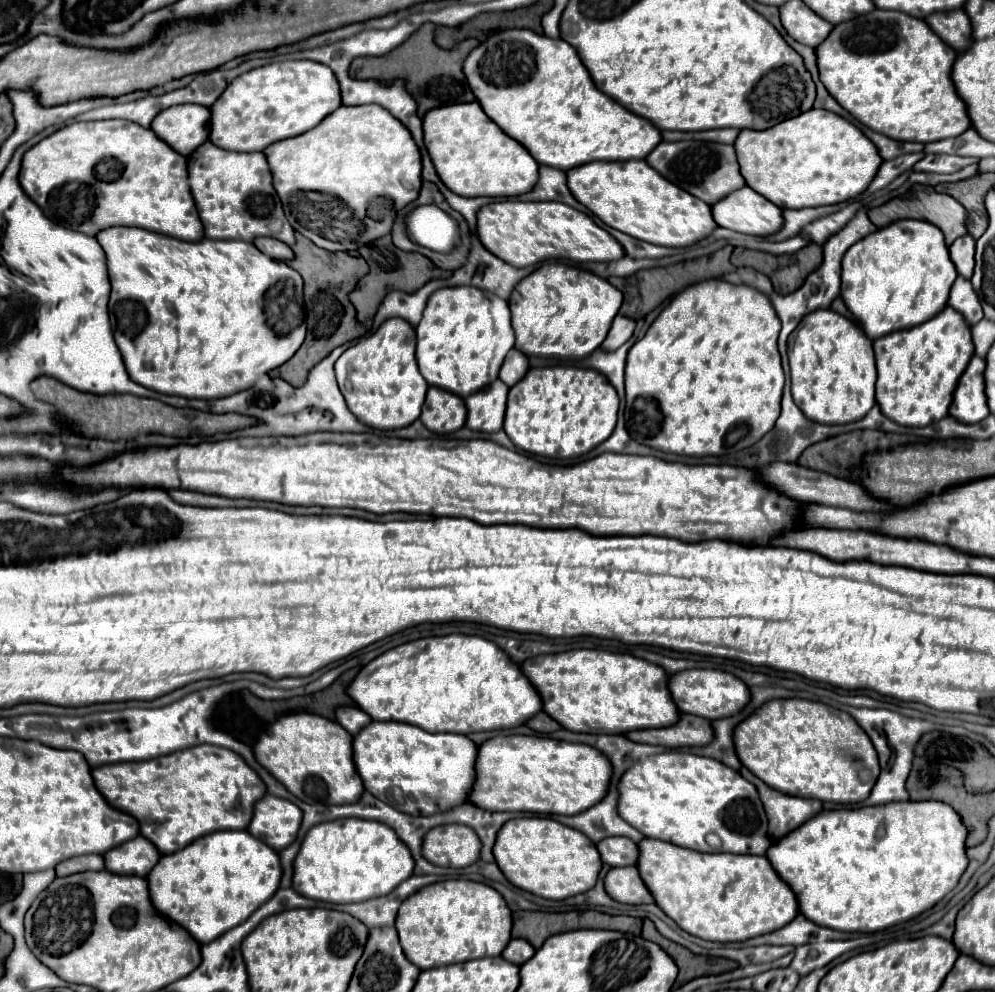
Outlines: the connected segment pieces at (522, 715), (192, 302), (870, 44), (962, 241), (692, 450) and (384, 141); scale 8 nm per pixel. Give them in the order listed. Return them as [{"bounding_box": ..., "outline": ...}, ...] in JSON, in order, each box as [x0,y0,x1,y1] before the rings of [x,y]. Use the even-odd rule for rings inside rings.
[{"bounding_box":[347,634,541,732],"outline":[[[469,634],[429,636],[391,648],[361,668],[347,694],[371,720],[407,722],[427,732],[503,730],[541,712],[541,698],[521,668],[493,642]]]},{"bounding_box":[97,226,305,398],"outline":[[[113,226],[101,230],[97,242],[105,250],[111,300],[109,318],[113,336],[123,350],[123,362],[133,382],[161,394],[183,398],[225,398],[251,388],[259,376],[285,364],[305,340],[305,324],[287,336],[277,336],[265,320],[263,296],[279,280],[295,280],[295,292],[301,294],[303,280],[299,272],[285,262],[259,252],[251,242],[209,240],[183,242],[143,228]]]},{"bounding_box":[815,10,971,142],"outline":[[[879,10],[865,16],[857,16],[849,22],[837,24],[831,34],[815,48],[819,78],[827,92],[863,126],[891,136],[899,142],[935,142],[953,138],[971,128],[965,102],[957,96],[951,82],[951,66],[955,62],[955,50],[947,46],[931,28],[919,20],[909,18],[903,12]]]},{"bounding_box":[949,234,975,278],"outline":[[[965,234],[961,238],[957,238],[951,246],[949,246],[949,252],[951,252],[951,260],[957,268],[957,272],[963,276],[963,278],[971,278],[971,272],[973,272],[973,266],[975,266],[975,260],[973,260],[973,254],[975,254],[975,240]]]},{"bounding_box":[625,278,785,456],"outline":[[[714,278],[693,284],[683,292],[679,292],[669,306],[661,310],[661,314],[653,320],[649,326],[647,334],[633,344],[627,356],[627,368],[625,368],[625,392],[627,392],[627,406],[625,406],[625,420],[629,426],[629,432],[635,440],[641,444],[647,444],[651,448],[663,450],[663,452],[673,452],[673,454],[683,454],[683,456],[717,456],[717,454],[729,454],[729,452],[739,452],[743,448],[753,446],[759,442],[773,426],[775,420],[779,418],[781,412],[781,394],[783,394],[783,384],[785,384],[785,374],[781,368],[781,356],[777,350],[777,336],[781,330],[781,320],[771,308],[771,302],[767,300],[765,294],[757,292],[751,286],[733,286],[725,278]]]},{"bounding_box":[263,106,421,250],"outline":[[[341,106],[325,116],[319,126],[303,136],[279,140],[263,150],[271,174],[273,188],[283,202],[285,216],[293,230],[301,232],[323,250],[357,250],[385,234],[389,234],[395,216],[417,198],[421,154],[407,128],[381,106]]]}]

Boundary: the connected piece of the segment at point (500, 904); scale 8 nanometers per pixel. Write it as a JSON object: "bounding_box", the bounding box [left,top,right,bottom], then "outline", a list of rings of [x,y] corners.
{"bounding_box":[395,880,511,970],"outline":[[[445,880],[429,884],[399,908],[395,920],[405,956],[421,970],[499,956],[511,940],[511,910],[503,896],[487,884],[471,880]]]}

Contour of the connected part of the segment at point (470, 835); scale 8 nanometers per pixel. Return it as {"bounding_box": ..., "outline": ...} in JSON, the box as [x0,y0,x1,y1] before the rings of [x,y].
{"bounding_box":[423,824,479,868],"outline":[[[463,824],[435,826],[423,836],[423,858],[435,866],[465,868],[479,858],[479,838]]]}

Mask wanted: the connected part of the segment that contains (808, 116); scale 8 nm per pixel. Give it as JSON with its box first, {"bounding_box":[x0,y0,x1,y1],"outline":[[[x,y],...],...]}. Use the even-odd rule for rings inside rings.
{"bounding_box":[733,108,883,208],"outline":[[[815,108],[763,132],[741,130],[733,146],[745,184],[779,208],[813,208],[845,202],[867,190],[875,168],[883,162],[855,124]]]}

